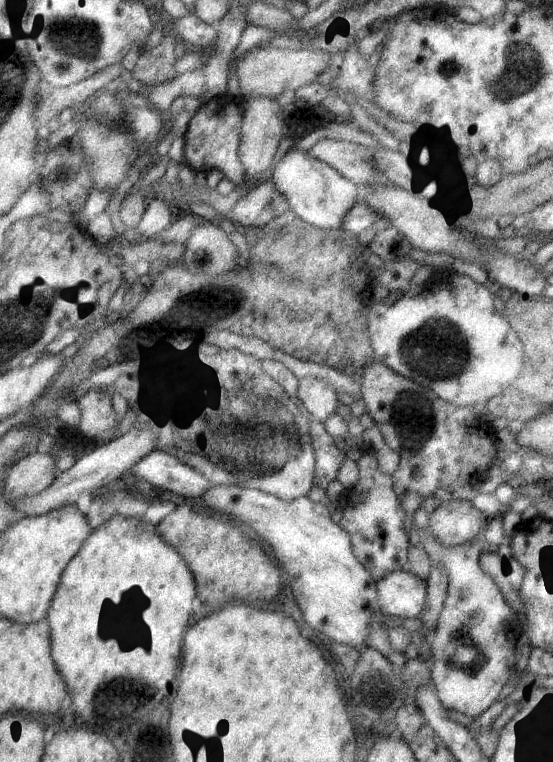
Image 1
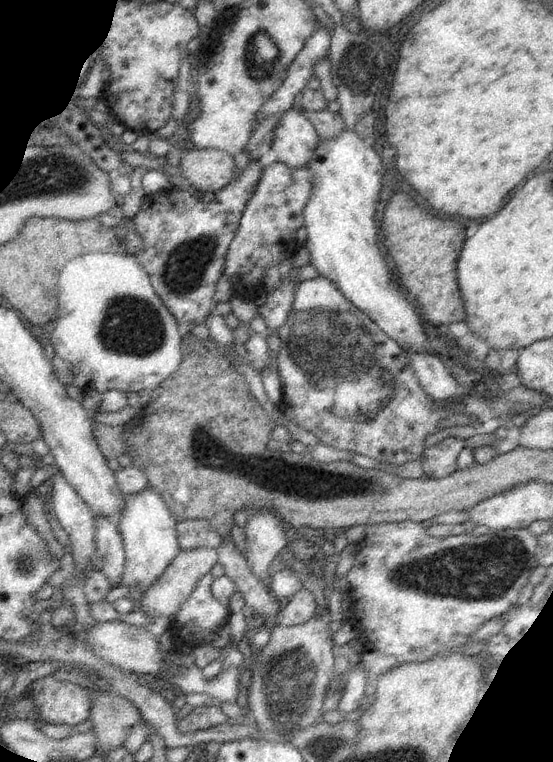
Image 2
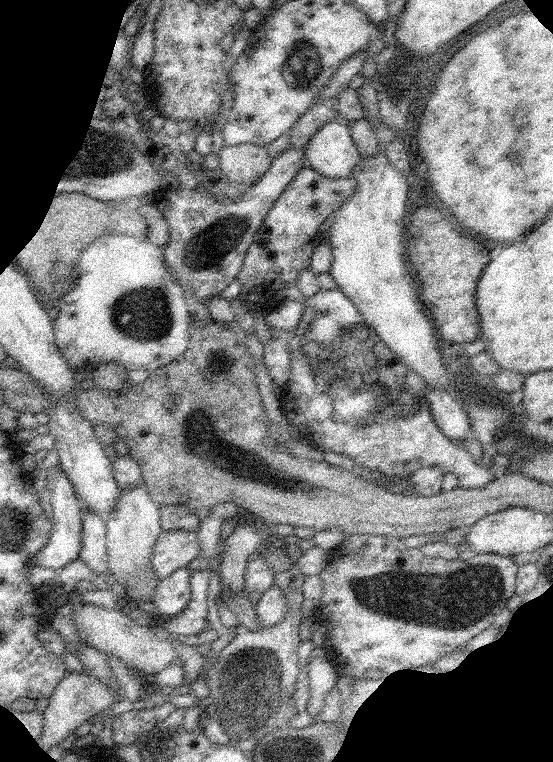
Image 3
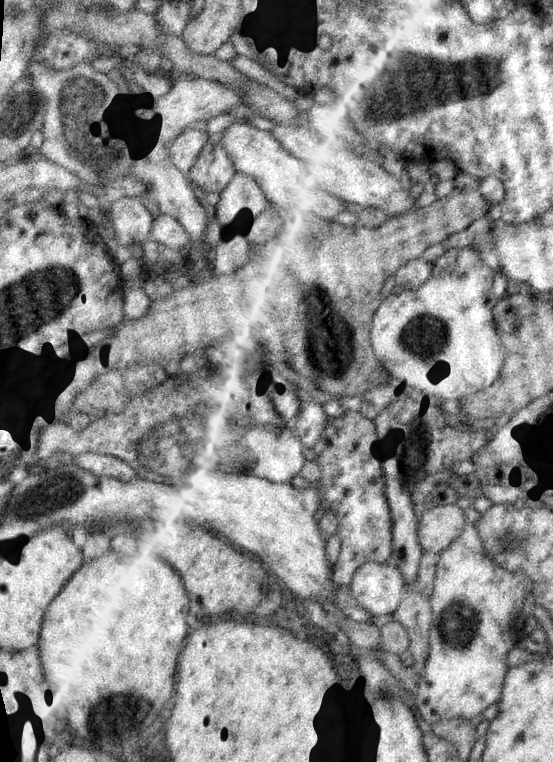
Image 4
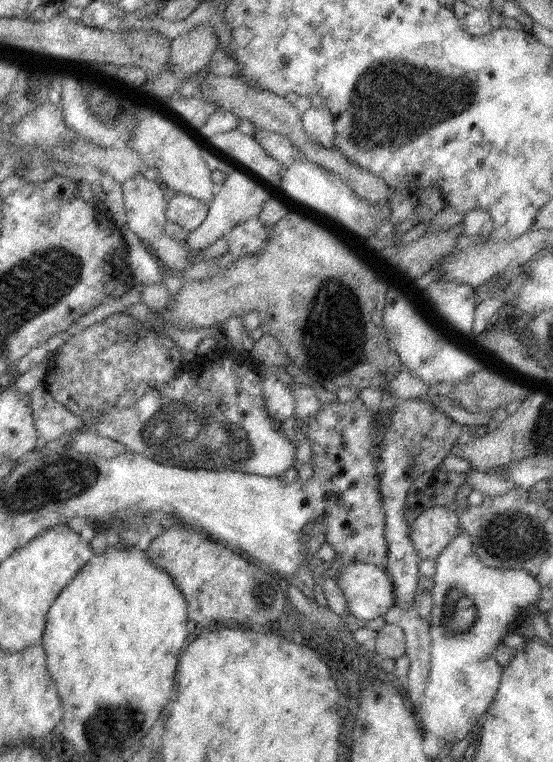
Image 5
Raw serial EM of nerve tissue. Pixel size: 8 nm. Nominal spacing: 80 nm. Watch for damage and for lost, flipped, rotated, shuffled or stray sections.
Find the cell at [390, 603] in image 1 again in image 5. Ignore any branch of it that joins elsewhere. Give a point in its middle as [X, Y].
[369, 593]

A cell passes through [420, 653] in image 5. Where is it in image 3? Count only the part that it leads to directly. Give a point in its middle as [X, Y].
[321, 112]

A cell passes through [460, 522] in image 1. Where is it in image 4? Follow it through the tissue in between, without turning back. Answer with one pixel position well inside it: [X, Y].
[436, 529]

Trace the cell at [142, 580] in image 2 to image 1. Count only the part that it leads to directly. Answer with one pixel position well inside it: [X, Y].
[314, 191]

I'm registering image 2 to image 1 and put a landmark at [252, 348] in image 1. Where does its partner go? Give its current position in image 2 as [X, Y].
[279, 422]

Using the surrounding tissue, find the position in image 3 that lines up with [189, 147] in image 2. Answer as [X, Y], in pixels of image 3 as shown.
[219, 137]

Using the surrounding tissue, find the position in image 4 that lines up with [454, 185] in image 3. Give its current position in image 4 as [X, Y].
[268, 638]

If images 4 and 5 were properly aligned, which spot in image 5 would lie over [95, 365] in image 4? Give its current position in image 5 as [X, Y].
[103, 349]

